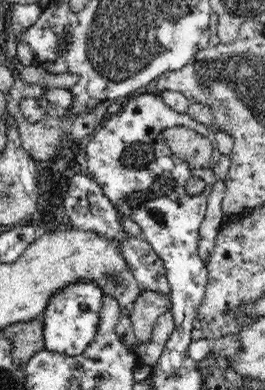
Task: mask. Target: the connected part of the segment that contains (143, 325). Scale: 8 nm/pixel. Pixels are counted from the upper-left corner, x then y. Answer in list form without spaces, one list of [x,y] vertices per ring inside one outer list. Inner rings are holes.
[[[142,288],[138,300],[134,302],[134,308],[128,316],[140,343],[148,342],[152,338],[158,317],[170,308],[169,296],[166,296],[163,292],[152,292]]]

